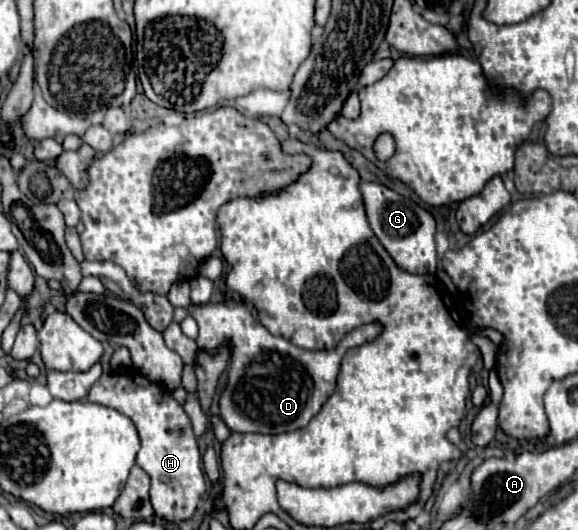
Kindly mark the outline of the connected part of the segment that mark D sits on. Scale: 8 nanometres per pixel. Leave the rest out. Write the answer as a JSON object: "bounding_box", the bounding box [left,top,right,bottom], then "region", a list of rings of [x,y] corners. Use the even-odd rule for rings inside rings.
{"bounding_box":[187,301,381,434],"region":[[[231,301],[203,306],[187,306],[189,314],[199,324],[197,346],[209,354],[217,354],[219,346],[229,346],[231,364],[227,386],[219,398],[219,412],[227,428],[233,432],[255,434],[285,434],[305,428],[321,410],[335,390],[339,362],[350,348],[373,342],[381,332],[381,322],[369,322],[349,332],[331,352],[311,352],[297,348],[281,336],[273,336],[255,316],[252,307],[244,302]],[[361,336],[361,342],[357,338]]]}

